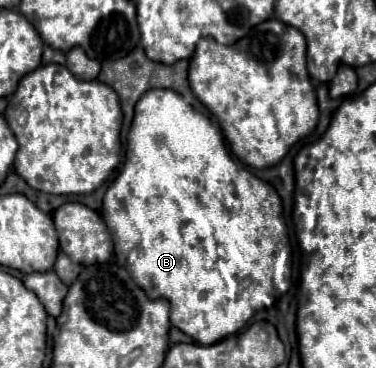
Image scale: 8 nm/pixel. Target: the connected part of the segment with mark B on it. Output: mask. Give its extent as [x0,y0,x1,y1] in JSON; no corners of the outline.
[103,89,291,345]

